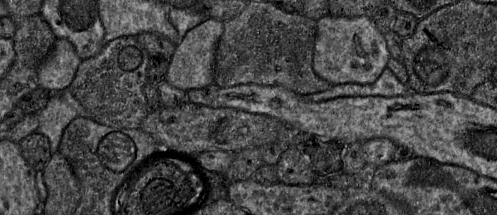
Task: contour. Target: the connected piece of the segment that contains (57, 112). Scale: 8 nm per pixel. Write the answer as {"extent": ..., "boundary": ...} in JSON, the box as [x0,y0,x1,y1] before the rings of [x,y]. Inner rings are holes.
{"extent":[36,93,77,155],"boundary":[[[52,93],[46,106],[38,112],[39,126],[36,132],[49,140],[51,155],[59,152],[63,131],[76,117],[77,112],[59,93]]]}

